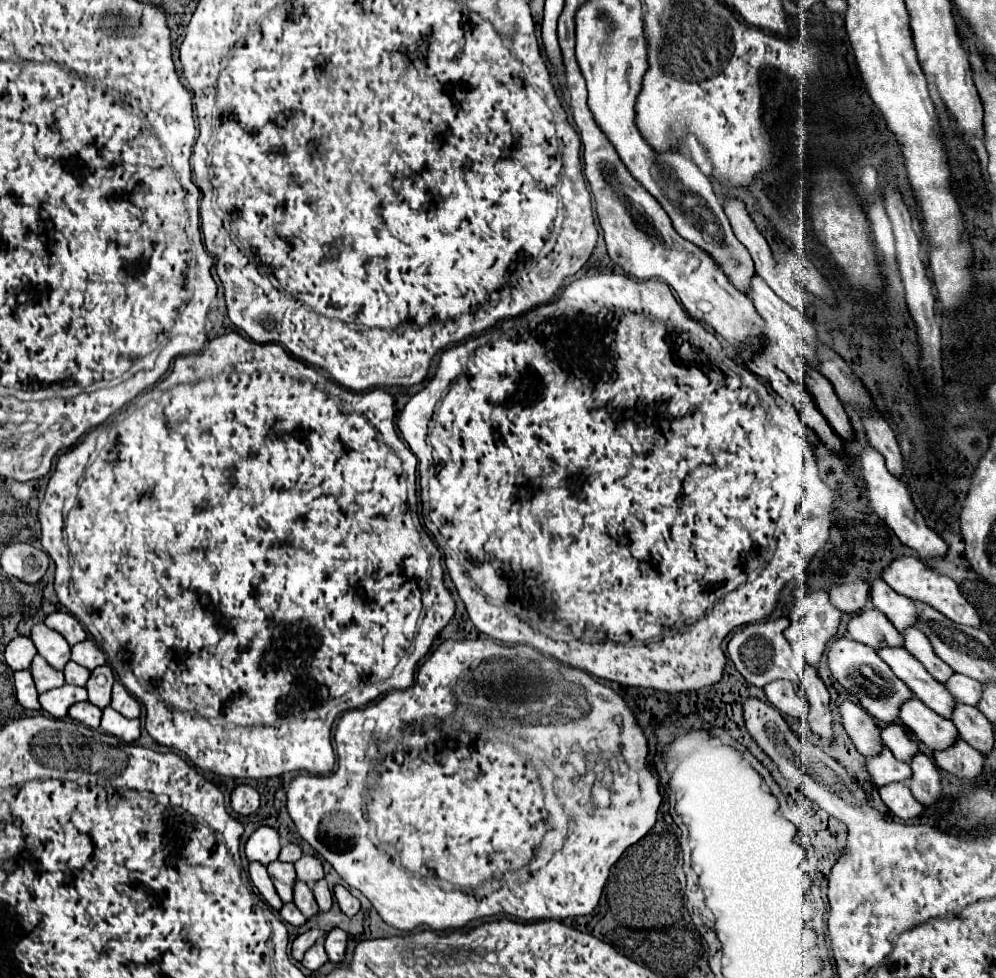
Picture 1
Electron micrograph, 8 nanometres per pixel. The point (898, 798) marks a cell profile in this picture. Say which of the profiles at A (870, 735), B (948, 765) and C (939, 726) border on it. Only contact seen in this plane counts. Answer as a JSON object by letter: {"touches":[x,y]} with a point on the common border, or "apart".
{"A":"apart","B":"apart","C":"apart"}

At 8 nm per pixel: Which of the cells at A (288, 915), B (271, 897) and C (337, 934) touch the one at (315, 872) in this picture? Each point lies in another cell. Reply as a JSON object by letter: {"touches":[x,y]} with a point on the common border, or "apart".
{"A":"apart","B":"apart","C":"apart"}

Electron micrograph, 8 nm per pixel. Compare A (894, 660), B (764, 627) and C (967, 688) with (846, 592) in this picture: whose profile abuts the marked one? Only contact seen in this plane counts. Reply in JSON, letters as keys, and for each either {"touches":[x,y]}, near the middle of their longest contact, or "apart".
{"A":"apart","B":"apart","C":"apart"}

